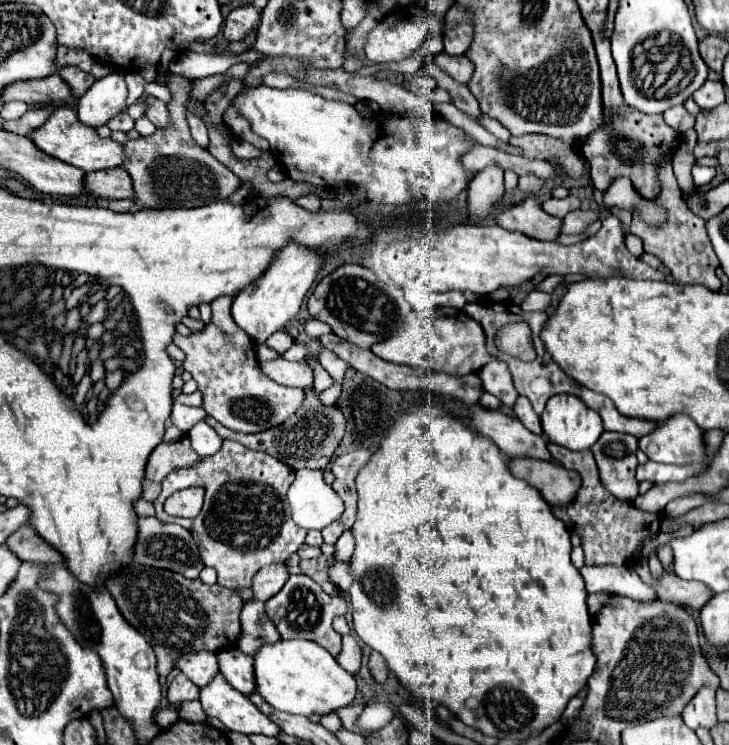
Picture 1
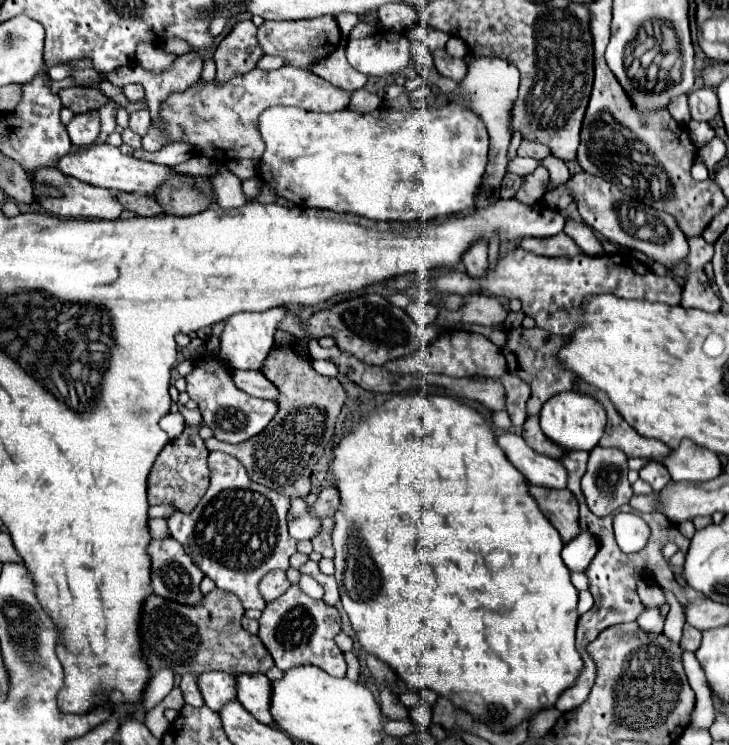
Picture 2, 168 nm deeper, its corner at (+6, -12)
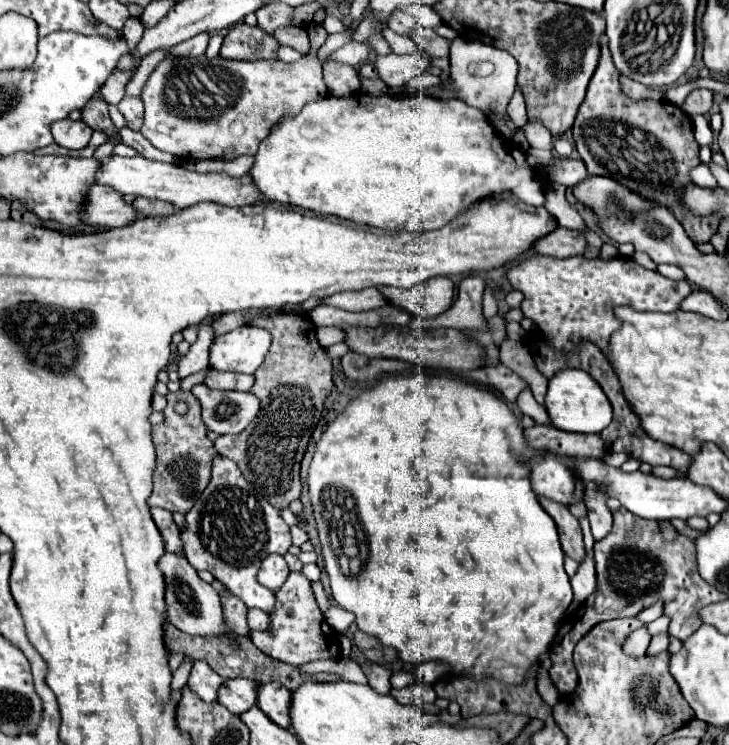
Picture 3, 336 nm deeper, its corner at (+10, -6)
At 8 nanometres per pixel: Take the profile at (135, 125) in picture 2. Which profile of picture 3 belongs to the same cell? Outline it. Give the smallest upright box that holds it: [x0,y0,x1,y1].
[118,98,144,130]

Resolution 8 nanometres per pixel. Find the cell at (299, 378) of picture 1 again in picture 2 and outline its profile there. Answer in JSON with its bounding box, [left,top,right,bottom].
[232,372,276,400]

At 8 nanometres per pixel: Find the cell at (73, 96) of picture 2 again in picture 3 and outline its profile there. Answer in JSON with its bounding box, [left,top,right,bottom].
[82,94,118,136]

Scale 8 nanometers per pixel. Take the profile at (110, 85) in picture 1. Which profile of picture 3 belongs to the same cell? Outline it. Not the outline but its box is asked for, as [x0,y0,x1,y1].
[52,118,92,150]

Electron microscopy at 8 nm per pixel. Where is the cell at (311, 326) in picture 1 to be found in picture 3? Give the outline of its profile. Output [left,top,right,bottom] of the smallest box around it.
[316,326,344,348]

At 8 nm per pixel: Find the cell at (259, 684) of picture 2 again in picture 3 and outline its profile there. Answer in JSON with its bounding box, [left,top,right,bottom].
[256,682,290,728]

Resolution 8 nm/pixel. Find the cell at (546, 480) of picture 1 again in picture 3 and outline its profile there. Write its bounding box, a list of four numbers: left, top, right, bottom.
[538,498,584,562]

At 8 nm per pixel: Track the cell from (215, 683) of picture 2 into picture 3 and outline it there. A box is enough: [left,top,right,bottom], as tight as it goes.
[218,678,256,714]

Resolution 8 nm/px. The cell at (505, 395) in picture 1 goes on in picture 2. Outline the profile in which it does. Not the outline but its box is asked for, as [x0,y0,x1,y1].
[500,374,530,426]

